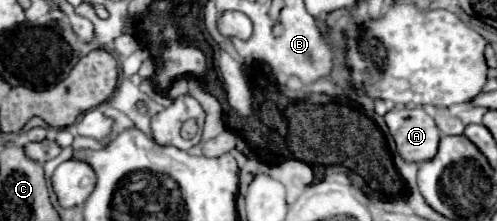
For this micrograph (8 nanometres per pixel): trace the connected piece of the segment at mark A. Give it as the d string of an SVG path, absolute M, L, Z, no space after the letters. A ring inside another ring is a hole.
M394 108L384 116L398 154L406 162L428 162L436 156L440 130L422 108Z

